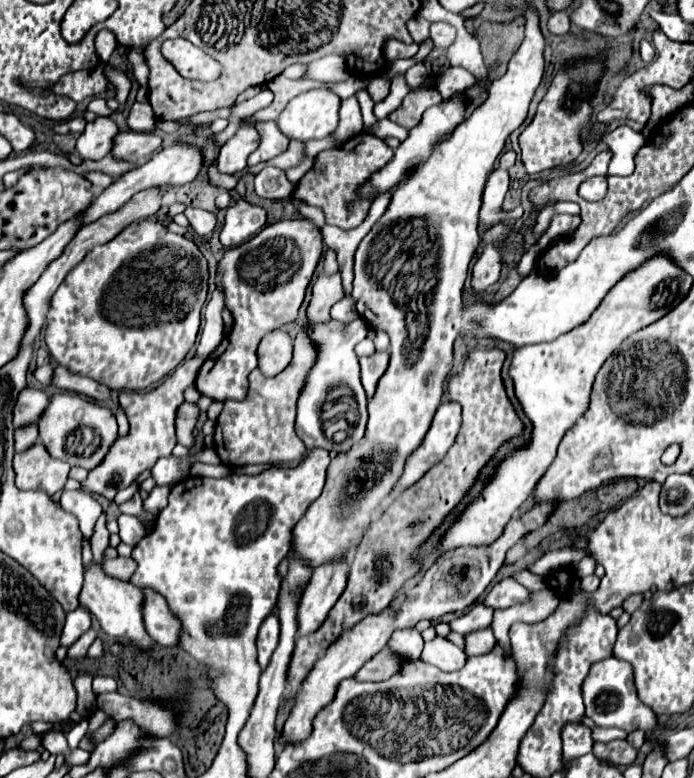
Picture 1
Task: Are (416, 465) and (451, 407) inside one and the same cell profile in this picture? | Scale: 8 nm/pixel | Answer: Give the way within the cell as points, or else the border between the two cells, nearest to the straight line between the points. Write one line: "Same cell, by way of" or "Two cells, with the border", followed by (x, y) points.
Same cell, by way of (423, 454)

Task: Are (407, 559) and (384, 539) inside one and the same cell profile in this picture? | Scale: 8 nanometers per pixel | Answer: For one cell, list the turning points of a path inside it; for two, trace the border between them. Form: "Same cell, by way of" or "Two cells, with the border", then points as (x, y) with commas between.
Same cell, by way of (396, 551)

